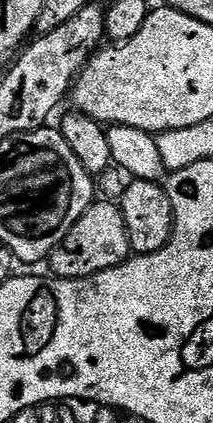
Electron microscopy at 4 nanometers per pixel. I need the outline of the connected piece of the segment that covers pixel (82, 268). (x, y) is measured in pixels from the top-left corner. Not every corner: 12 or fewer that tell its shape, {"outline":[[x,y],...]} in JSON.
{"outline":[[94,200],[47,258],[52,276],[94,277],[128,261],[120,204]]}

